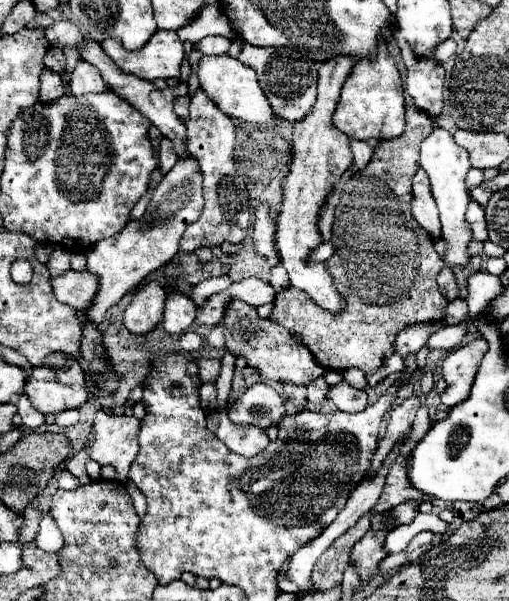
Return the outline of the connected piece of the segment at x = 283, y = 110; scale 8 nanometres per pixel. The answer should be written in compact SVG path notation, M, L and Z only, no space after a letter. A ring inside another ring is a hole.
M242 43L242 53L238 57L244 65L252 67L258 73L258 81L270 107L278 119L286 121L300 121L316 103L316 67L312 59L294 55L292 49L286 47L254 47Z

